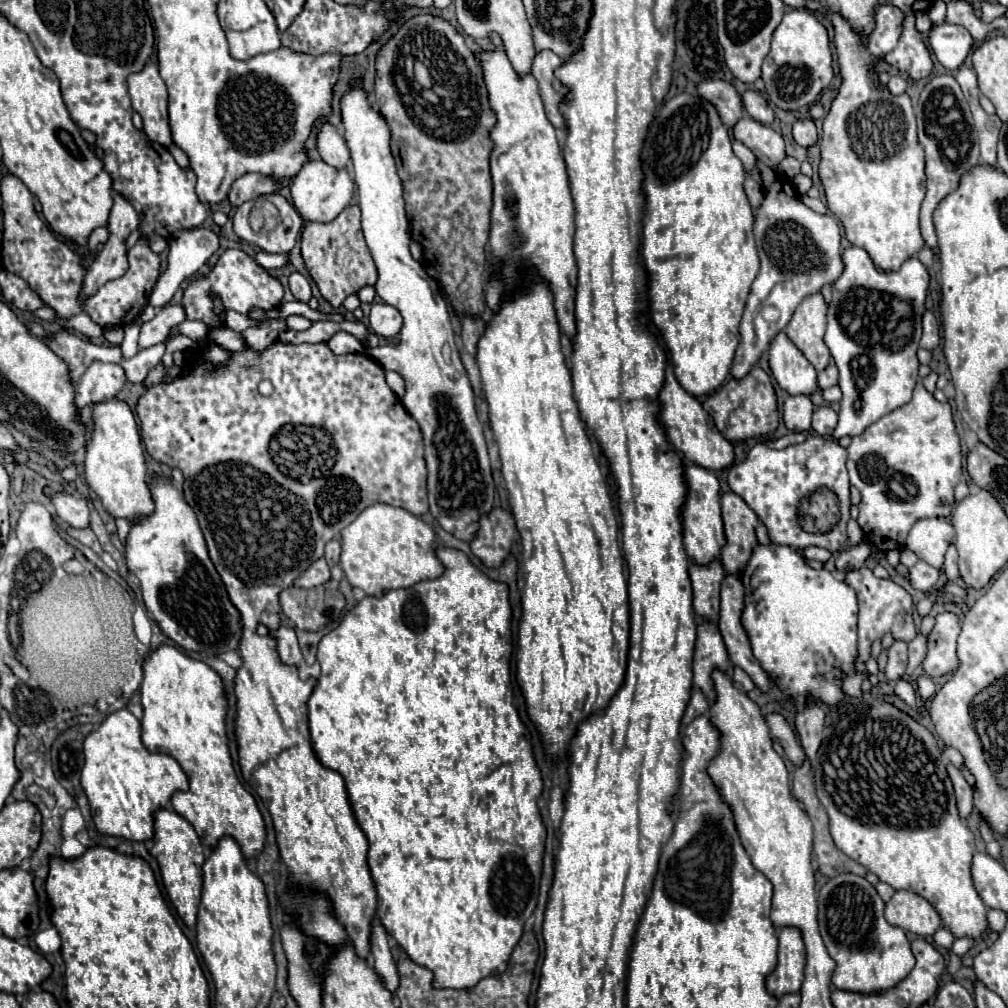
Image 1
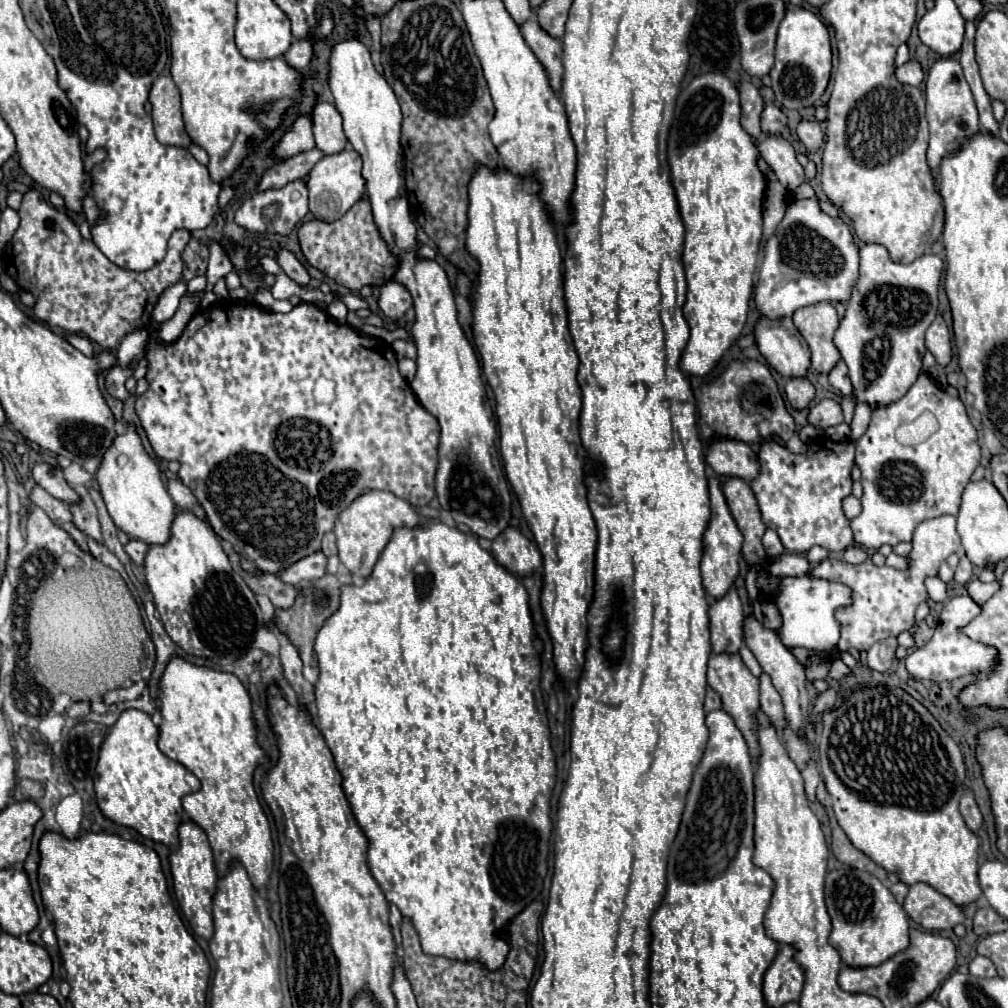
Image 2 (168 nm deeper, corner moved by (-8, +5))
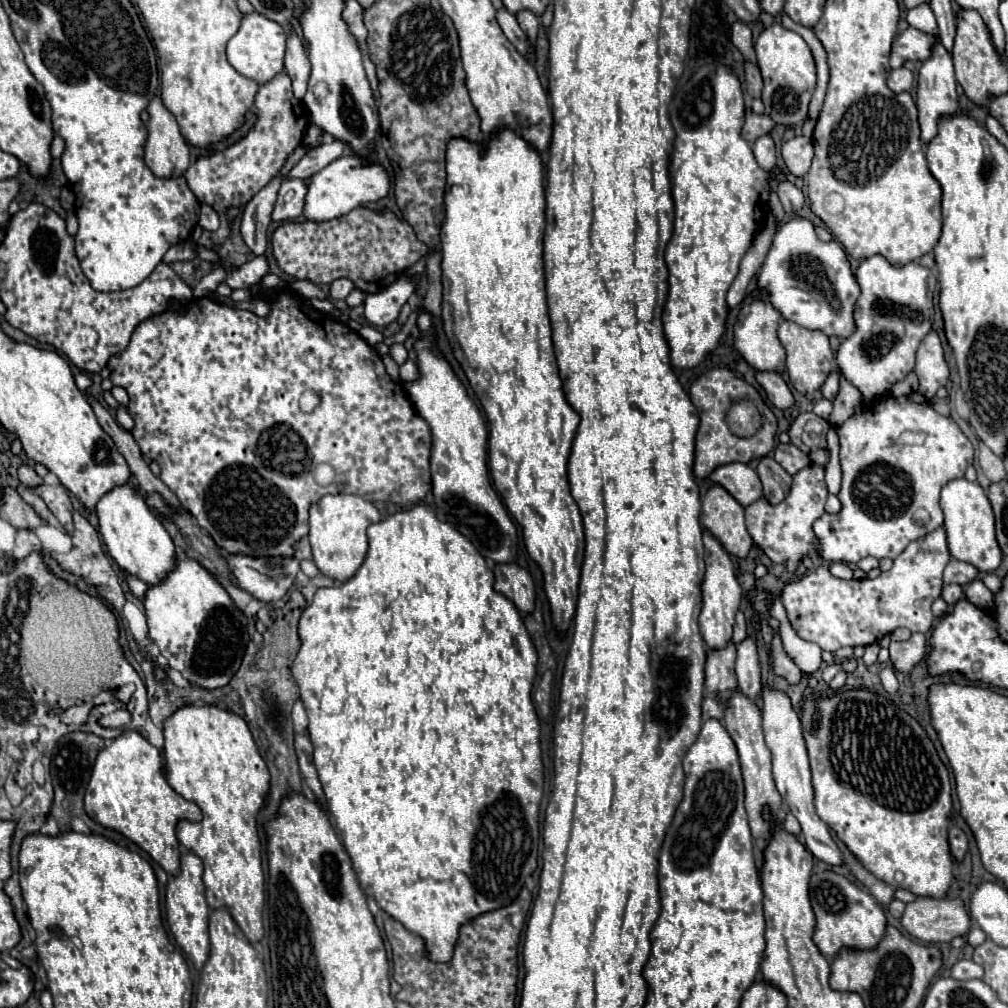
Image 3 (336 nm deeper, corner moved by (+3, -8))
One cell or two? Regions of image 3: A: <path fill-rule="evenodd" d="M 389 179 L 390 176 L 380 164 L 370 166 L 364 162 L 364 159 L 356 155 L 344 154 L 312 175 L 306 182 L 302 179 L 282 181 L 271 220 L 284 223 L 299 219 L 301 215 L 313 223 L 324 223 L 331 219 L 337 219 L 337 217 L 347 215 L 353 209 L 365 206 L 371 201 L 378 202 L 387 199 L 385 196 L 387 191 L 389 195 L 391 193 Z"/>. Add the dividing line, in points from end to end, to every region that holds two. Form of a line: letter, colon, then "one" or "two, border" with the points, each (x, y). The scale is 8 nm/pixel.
A: two, border (306, 182), (304, 198), (302, 214)

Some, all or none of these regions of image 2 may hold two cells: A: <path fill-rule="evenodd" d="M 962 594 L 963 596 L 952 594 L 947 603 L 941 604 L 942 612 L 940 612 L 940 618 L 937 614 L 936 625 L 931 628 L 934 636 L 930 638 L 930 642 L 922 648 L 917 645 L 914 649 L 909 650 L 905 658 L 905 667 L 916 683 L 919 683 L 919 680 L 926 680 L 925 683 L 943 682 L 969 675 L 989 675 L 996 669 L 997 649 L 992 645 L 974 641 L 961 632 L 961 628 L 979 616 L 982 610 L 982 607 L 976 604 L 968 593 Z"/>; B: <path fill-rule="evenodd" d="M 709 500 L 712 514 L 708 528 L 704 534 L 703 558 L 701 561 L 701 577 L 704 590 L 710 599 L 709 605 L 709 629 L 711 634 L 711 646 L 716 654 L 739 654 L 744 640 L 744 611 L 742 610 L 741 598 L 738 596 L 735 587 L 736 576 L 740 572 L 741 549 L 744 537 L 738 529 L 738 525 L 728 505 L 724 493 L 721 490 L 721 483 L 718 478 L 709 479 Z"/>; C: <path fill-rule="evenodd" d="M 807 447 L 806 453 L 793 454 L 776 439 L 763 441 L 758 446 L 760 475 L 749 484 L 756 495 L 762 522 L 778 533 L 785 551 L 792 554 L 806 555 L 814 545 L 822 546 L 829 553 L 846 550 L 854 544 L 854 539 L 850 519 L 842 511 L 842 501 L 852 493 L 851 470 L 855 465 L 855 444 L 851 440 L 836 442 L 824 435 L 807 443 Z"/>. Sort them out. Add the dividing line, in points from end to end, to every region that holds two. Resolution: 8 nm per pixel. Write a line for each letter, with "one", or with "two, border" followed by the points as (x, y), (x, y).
A: one
B: two, border (734, 587), (731, 587), (718, 599), (710, 600)
C: one

